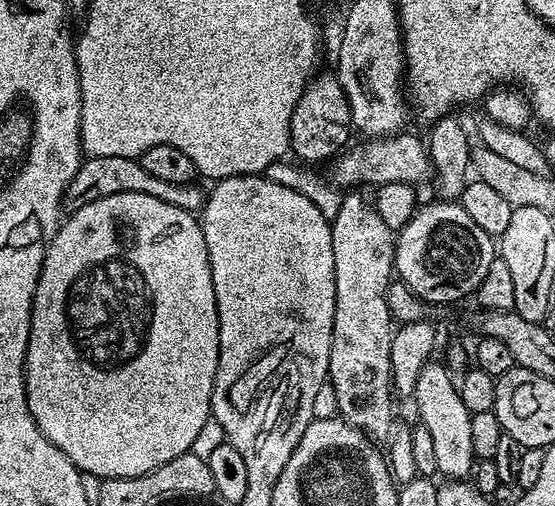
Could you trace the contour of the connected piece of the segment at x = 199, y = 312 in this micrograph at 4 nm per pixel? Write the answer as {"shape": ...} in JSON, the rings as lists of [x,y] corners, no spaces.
{"shape":[[[110,194],[110,198],[98,198],[98,202],[79,205],[75,209],[77,212],[72,217],[65,219],[60,228],[56,231],[56,237],[49,242],[48,249],[42,262],[42,270],[38,278],[38,286],[34,290],[34,302],[32,303],[32,317],[30,318],[30,342],[26,350],[26,362],[24,363],[24,381],[26,382],[26,400],[30,406],[30,414],[34,414],[34,422],[38,422],[38,430],[74,462],[74,466],[79,468],[81,473],[89,472],[104,480],[114,478],[138,478],[142,474],[150,474],[150,470],[158,470],[158,466],[166,466],[173,458],[178,458],[182,454],[192,451],[194,438],[206,426],[206,422],[212,414],[212,391],[214,390],[214,378],[218,370],[218,358],[220,357],[220,323],[218,322],[218,306],[214,298],[214,282],[212,281],[212,271],[208,261],[208,251],[206,250],[206,238],[200,229],[199,219],[193,213],[182,210],[170,202],[162,202],[162,198],[154,198],[150,194]]]}

